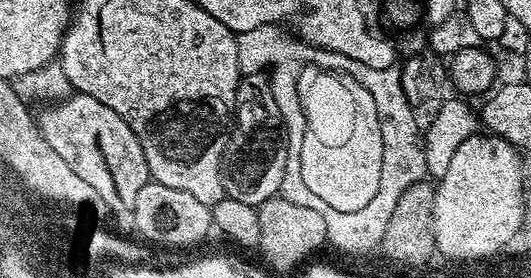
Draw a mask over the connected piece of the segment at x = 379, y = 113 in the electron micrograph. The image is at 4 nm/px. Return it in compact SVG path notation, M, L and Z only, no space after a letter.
M269 25L259 27L253 31L242 31L236 35L236 49L240 54L240 70L245 75L255 75L261 71L267 74L269 83L272 84L272 92L274 95L280 95L280 104L277 105L280 110L280 116L284 118L284 130L287 132L286 139L288 148L292 151L292 163L286 163L286 167L292 167L292 171L284 171L288 175L288 195L292 195L292 199L296 199L294 205L309 206L317 213L322 213L322 221L326 221L326 229L328 230L327 242L333 243L340 251L345 251L348 255L364 255L367 251L372 251L376 246L378 248L385 242L387 233L387 223L390 221L390 215L394 211L394 205L398 205L398 197L402 197L402 193L406 193L406 189L410 185L421 182L425 178L426 168L424 165L424 149L422 146L422 131L416 127L414 113L412 112L412 104L408 102L408 96L405 94L405 88L400 84L400 71L395 66L386 69L370 69L363 67L361 63L354 62L353 59L341 58L338 64L338 70L343 82L350 82L353 85L359 85L363 88L366 95L368 106L372 108L375 114L377 130L381 139L381 168L377 172L376 191L369 196L368 202L363 207L357 207L355 210L342 211L332 209L319 203L315 192L311 191L306 185L306 177L300 170L300 156L298 147L304 140L306 133L306 117L302 113L302 101L298 98L298 89L296 85L300 77L305 72L312 70L316 79L327 79L330 77L330 70L321 69L318 65L312 67L308 57L309 48L300 45L297 49L292 43L280 43L280 35L276 32L275 26Z

